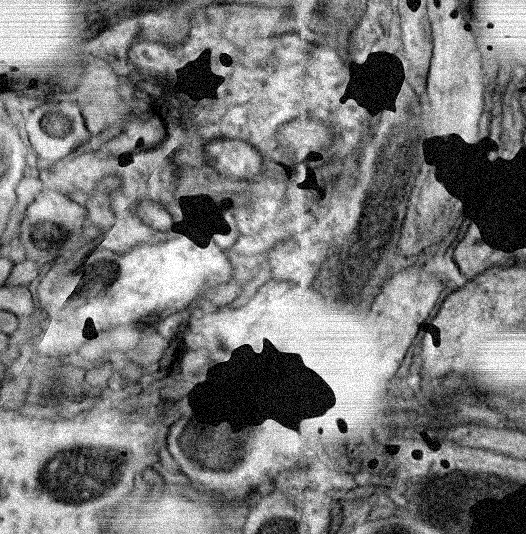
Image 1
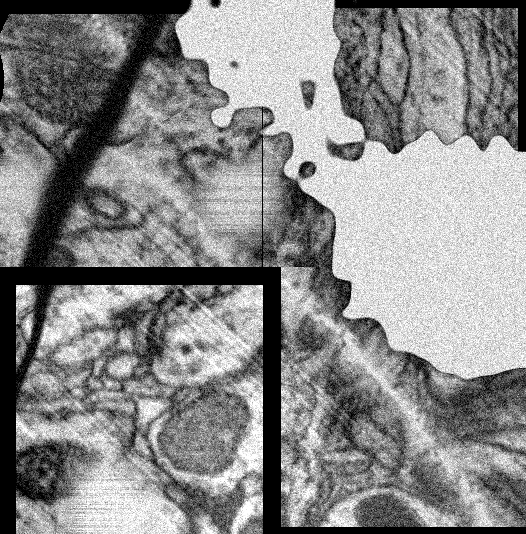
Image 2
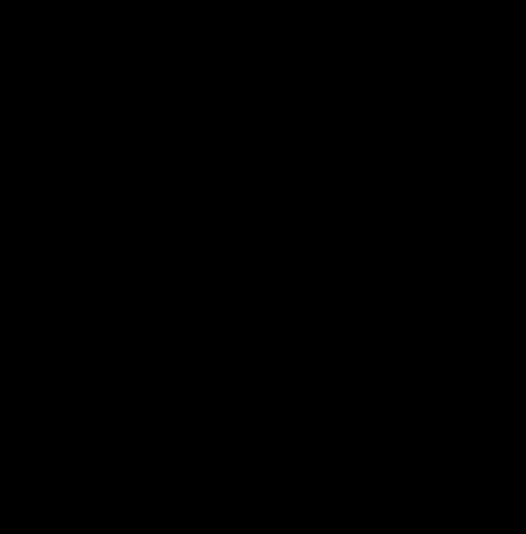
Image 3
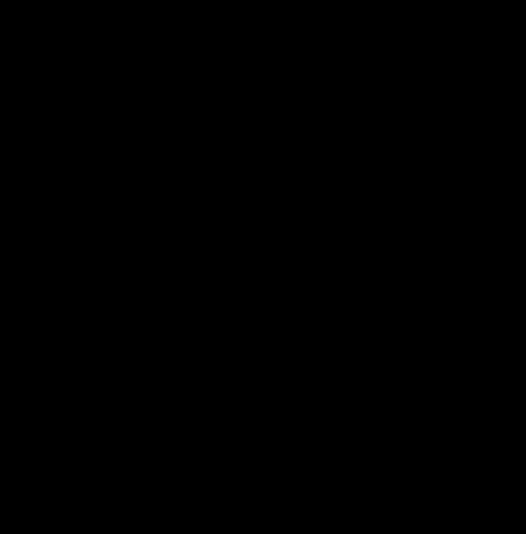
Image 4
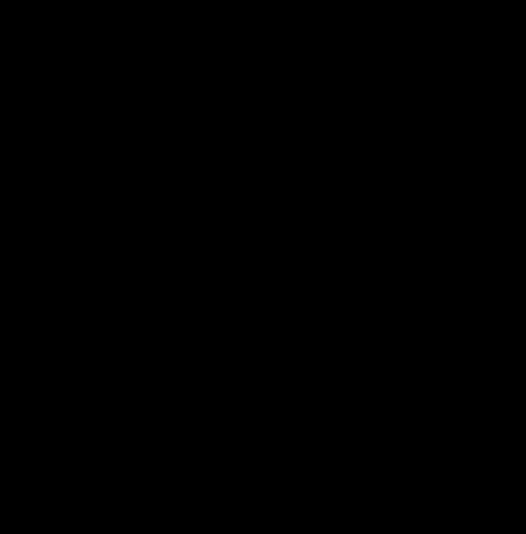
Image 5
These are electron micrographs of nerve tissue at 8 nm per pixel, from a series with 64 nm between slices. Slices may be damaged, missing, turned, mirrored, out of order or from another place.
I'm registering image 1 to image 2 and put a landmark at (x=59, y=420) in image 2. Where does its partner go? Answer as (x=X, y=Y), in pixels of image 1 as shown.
(x=80, y=423)

